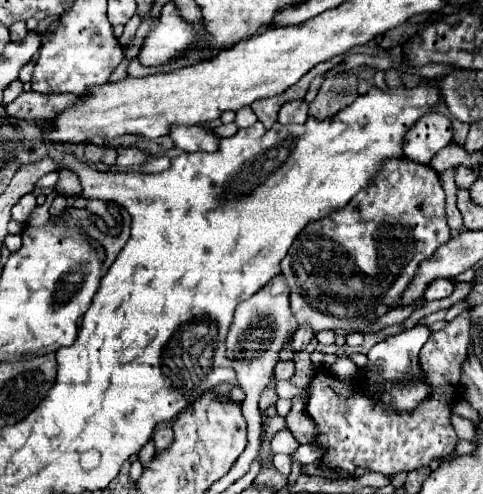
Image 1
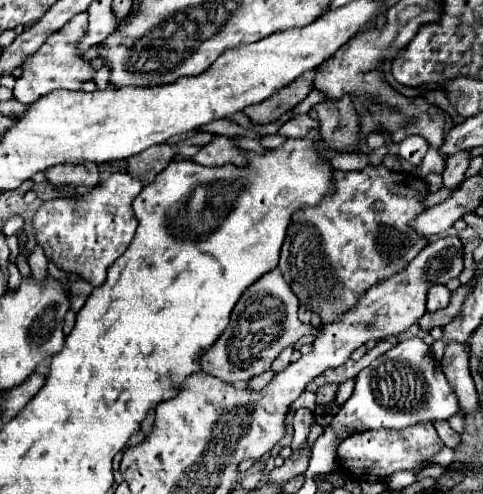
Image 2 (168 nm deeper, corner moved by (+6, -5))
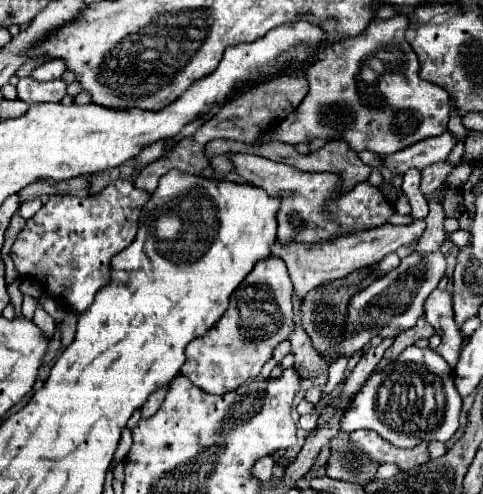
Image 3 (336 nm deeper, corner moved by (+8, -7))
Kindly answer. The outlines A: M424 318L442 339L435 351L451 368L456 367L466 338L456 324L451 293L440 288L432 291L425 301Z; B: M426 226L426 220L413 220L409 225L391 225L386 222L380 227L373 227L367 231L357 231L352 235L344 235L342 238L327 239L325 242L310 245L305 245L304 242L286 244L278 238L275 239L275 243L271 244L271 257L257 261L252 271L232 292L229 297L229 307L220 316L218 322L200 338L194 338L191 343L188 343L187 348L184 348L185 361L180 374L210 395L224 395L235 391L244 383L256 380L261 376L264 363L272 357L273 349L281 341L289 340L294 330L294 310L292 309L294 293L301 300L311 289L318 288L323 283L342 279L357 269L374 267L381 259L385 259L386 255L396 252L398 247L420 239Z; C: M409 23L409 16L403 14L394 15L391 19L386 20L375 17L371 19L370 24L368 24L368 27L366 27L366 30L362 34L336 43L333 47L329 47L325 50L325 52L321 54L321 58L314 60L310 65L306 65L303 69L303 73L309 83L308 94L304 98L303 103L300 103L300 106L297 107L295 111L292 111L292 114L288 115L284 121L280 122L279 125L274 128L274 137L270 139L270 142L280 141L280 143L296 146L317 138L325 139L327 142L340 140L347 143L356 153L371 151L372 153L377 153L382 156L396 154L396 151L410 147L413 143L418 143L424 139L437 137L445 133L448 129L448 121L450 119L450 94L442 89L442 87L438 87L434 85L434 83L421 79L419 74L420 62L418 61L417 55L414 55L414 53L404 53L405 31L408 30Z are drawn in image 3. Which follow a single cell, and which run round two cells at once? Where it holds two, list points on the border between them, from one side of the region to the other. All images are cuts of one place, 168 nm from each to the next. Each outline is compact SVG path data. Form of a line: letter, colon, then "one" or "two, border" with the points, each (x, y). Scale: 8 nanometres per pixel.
A: one
B: two, border (271, 256), (277, 256), (284, 263), (294, 292)
C: one

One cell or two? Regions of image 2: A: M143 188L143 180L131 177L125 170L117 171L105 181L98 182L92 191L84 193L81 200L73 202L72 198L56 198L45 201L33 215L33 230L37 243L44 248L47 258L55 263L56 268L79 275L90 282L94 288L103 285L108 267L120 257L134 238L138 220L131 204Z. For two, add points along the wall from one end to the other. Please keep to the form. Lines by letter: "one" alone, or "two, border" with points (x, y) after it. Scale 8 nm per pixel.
A: one

